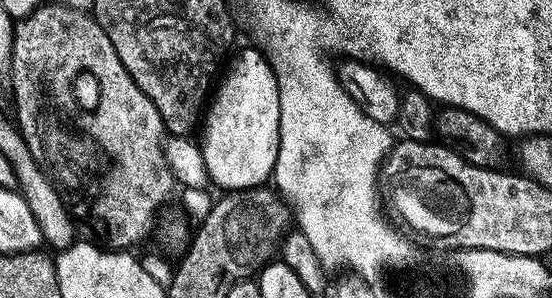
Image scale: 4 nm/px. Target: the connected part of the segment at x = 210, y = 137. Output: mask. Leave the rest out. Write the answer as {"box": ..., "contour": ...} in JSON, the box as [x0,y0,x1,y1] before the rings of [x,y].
{"box":[199,50,279,191],"contour":[[[241,50],[232,55],[233,63],[225,75],[220,75],[207,113],[203,118],[205,135],[199,138],[201,155],[205,161],[205,171],[209,173],[212,185],[222,186],[222,191],[251,190],[254,186],[264,186],[272,179],[275,160],[279,156],[279,84],[274,63],[264,53],[257,50]]]}

